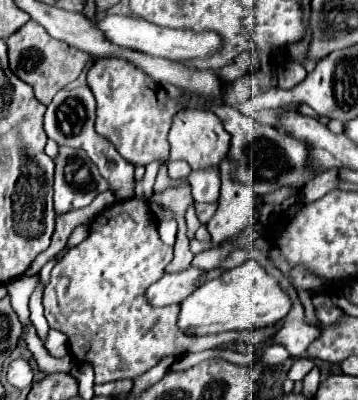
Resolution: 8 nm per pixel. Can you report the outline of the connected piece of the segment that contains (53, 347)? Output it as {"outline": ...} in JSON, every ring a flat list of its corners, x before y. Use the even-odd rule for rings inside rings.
{"outline":[[50,330,48,332,48,342,46,342,46,350,48,354,52,354,54,358,64,358,68,354,68,344,66,344,66,336,62,332]]}

